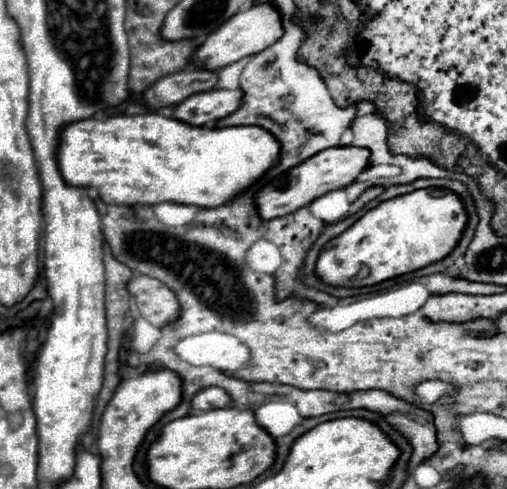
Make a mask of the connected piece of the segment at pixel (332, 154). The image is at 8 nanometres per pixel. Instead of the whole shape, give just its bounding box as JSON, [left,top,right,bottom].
[256,147,370,221]

